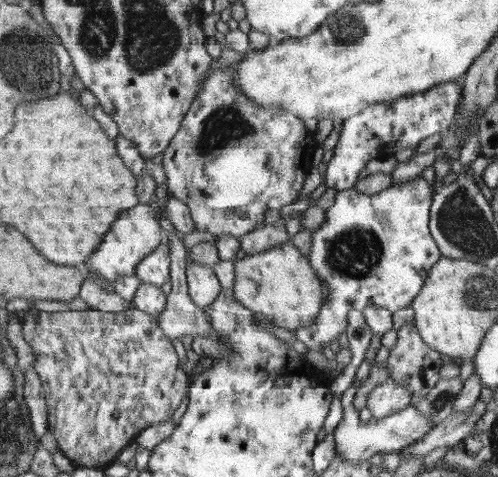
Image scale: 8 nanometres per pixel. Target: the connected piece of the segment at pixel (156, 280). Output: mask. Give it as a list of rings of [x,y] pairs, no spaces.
[[[165,240],[159,249],[138,266],[137,276],[143,283],[152,283],[159,287],[172,282],[172,254],[172,248]]]

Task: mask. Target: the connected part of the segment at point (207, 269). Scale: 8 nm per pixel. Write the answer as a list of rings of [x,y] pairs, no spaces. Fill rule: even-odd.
[[[192,260],[192,264],[188,266],[187,274],[192,298],[201,307],[207,308],[214,304],[223,293],[223,283],[214,267]]]

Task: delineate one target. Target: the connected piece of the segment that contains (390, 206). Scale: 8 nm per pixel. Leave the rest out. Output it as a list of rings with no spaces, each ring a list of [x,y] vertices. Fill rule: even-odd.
[[[422,176],[394,184],[374,195],[362,194],[358,187],[340,191],[336,204],[328,209],[326,222],[313,234],[309,258],[320,281],[329,288],[329,301],[324,301],[319,317],[312,326],[295,331],[297,340],[305,343],[308,350],[323,352],[324,345],[330,345],[334,340],[339,340],[342,334],[348,333],[353,310],[364,311],[370,306],[378,306],[394,313],[415,300],[432,267],[442,257],[430,236],[431,230],[428,230],[430,202],[433,202],[432,188]]]

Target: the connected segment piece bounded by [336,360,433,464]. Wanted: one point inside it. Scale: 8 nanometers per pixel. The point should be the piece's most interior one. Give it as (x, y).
(358, 441)

